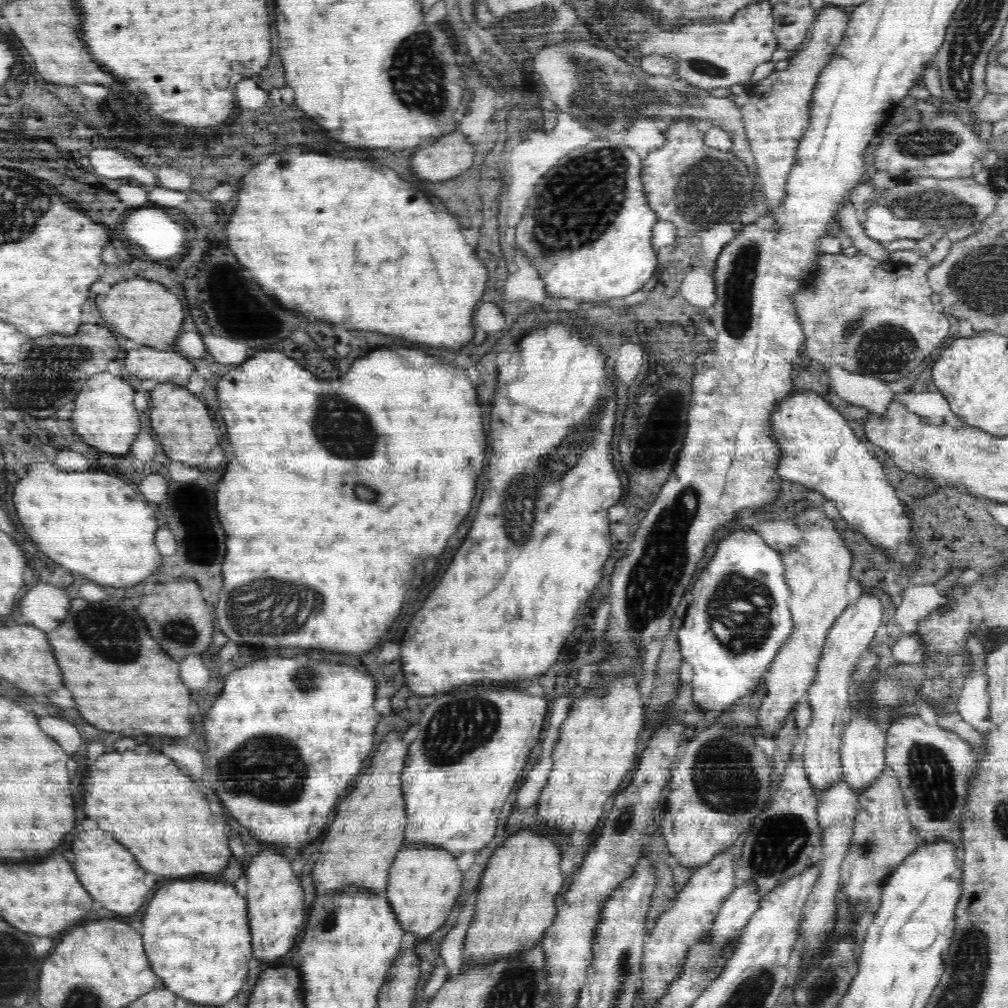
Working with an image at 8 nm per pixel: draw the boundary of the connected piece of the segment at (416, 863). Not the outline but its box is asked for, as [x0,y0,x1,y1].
[386,842,462,941]

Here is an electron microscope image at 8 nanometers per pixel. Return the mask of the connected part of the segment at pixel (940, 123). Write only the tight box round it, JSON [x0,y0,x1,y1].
[872,115,992,183]

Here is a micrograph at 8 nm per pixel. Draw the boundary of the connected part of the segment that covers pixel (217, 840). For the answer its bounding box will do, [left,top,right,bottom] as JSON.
[82,746,230,878]

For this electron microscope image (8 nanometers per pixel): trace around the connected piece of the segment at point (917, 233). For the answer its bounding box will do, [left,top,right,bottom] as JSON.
[862,205,932,243]

